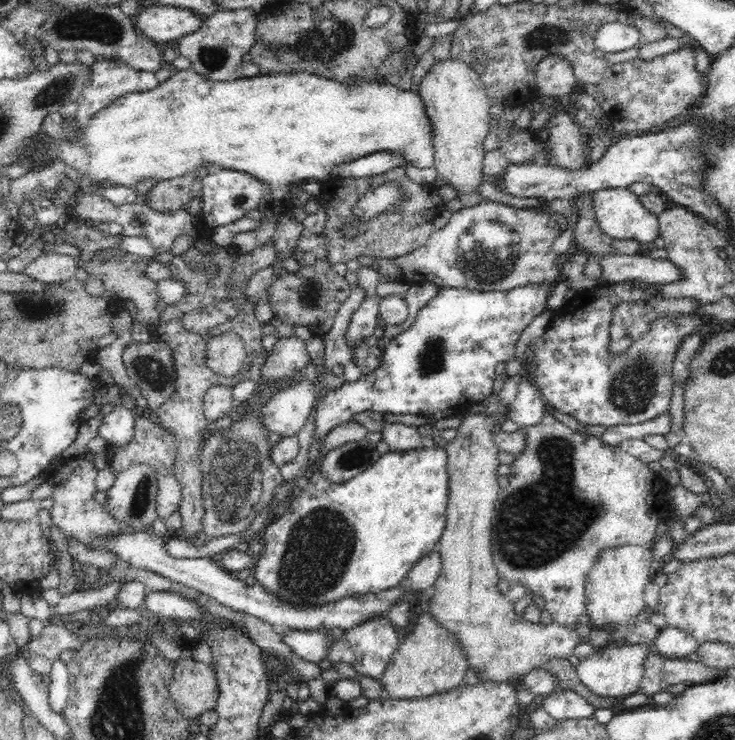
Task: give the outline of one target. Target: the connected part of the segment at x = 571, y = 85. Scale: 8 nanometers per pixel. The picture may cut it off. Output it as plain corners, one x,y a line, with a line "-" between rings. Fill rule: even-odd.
554,54
538,62
535,82
535,89
539,94
557,97
562,101
578,88
572,65
563,56

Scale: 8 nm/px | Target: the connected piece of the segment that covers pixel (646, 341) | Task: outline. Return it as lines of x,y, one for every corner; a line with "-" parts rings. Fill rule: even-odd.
624,282
617,284
608,284
606,286
601,286
600,292
598,292
598,298
592,300
590,304
578,308
576,312
570,314
570,316
562,316
559,318
553,318
552,322
548,325
545,330
545,333
537,338
533,344
536,344
536,352
531,352
530,354
536,354
536,376
533,376
533,382
536,382
536,386
540,388
540,392
546,401
546,405
550,410
556,409
560,413
568,414
573,416
578,423
584,425
592,426
604,426
604,428
610,428
610,426
620,426
620,425
641,425
642,422
647,422
650,420
655,420
658,417
661,417
662,414
668,414
670,410
670,401
672,398
672,387
673,387
673,362
674,359
678,356
679,351
681,350
682,342
685,341
685,338
688,338
690,334
699,334
699,331
696,331
698,326
706,323
706,318
702,316
690,314
690,315
666,315
659,316
658,319
652,320
652,322
647,324
647,334
644,334
640,339
636,339
626,351
623,351
620,355
614,355
614,352
610,351
610,331
609,328
613,324
614,320
614,310
620,305
625,305
626,302
637,302
644,303
649,305
650,302
658,300
658,288
657,286
650,287
634,287
634,283

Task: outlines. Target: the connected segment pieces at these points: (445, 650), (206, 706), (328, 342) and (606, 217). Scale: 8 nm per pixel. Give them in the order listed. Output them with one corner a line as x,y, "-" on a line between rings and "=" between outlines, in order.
420,614
414,630
399,644
390,664
381,676
381,685
385,698
426,698
432,694
452,690
456,686
470,681
469,659
465,657
464,646
458,642
452,630
446,630
433,614
=
186,655
175,662
168,690
180,714
190,720
214,709
218,702
218,687
210,667
=
360,282
353,288
352,295
342,304
335,317
334,325
325,336
325,356
323,368
332,370
334,366
344,366
350,360
353,360
353,353
346,345
346,331
352,314
358,309
358,306
364,302
366,293
360,287
=
629,187
597,190
592,193
591,208
594,209
595,224
610,239
635,240
646,244
656,240
660,234
658,217
641,203
638,195

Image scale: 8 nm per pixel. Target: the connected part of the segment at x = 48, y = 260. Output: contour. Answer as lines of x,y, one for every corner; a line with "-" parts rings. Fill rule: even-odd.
42,253
27,264
25,272
46,286
70,281
77,274
78,267
76,259
70,255

